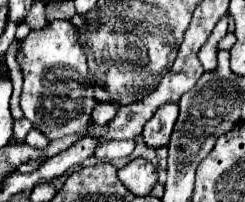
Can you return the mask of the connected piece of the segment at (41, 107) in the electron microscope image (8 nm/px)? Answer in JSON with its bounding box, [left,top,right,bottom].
[17,20,97,140]

